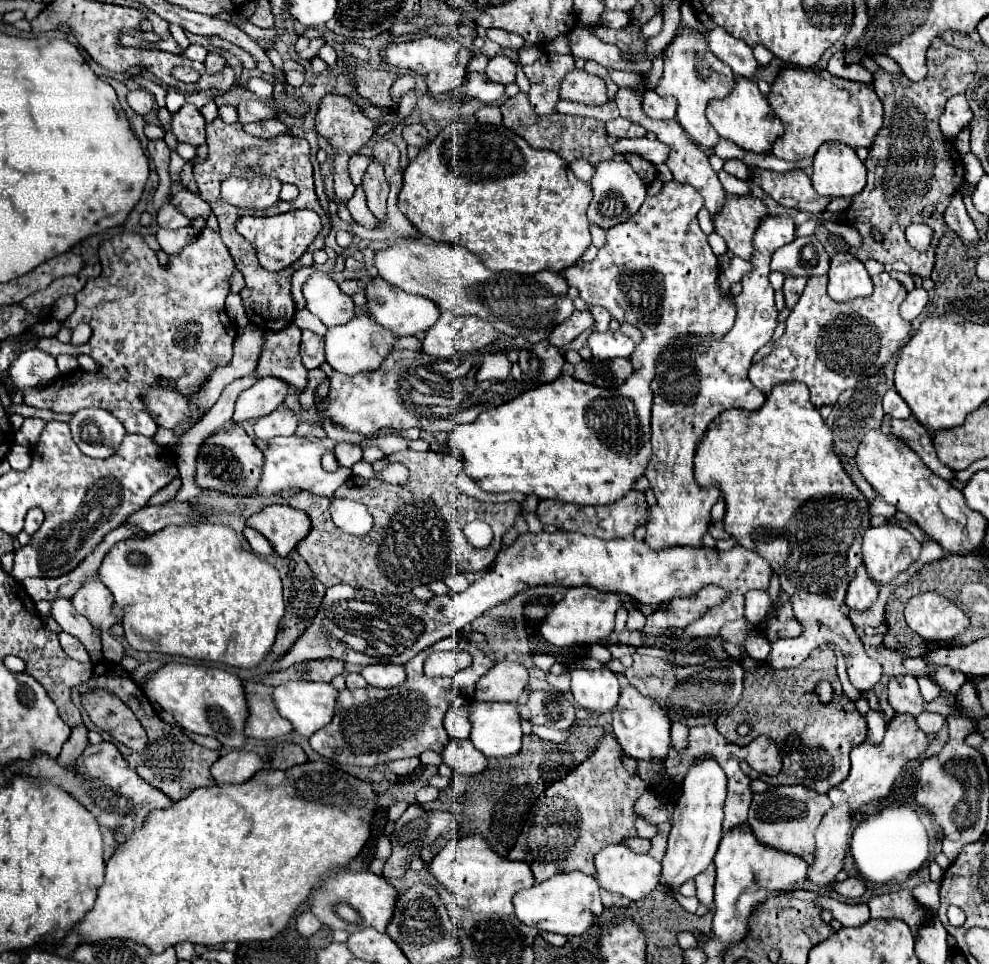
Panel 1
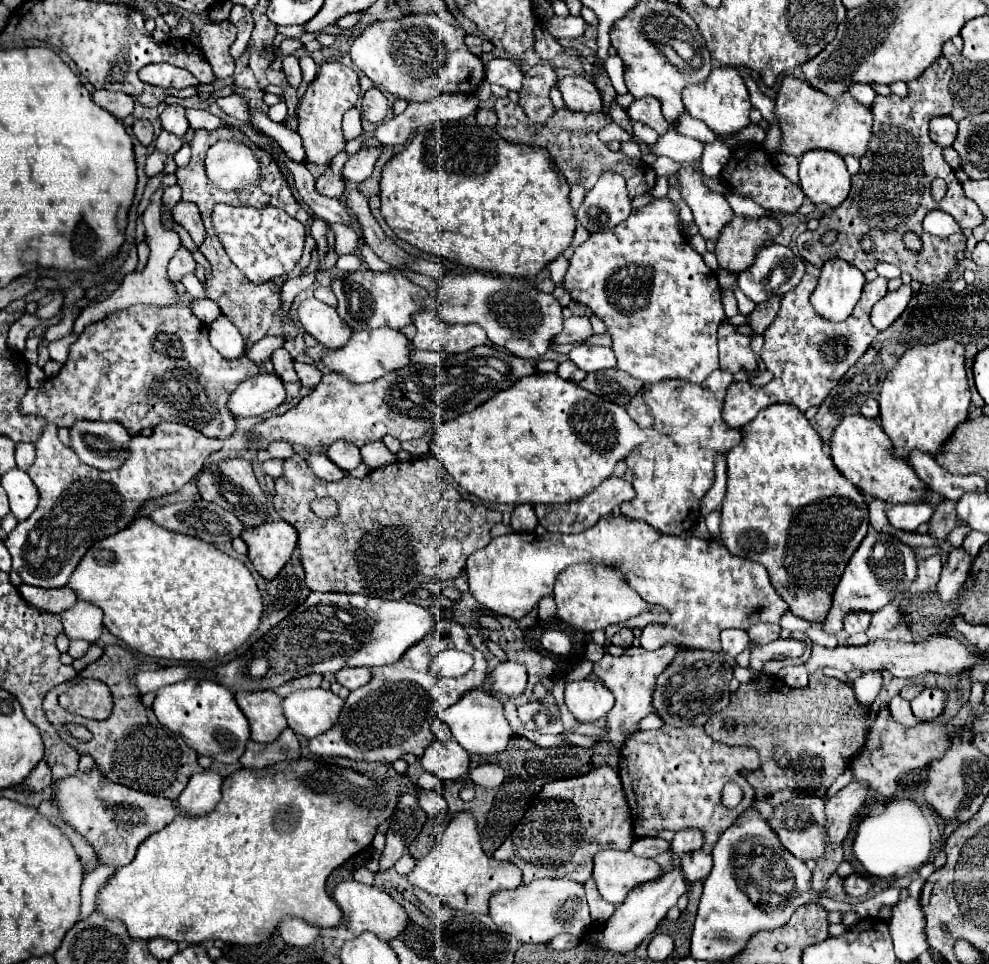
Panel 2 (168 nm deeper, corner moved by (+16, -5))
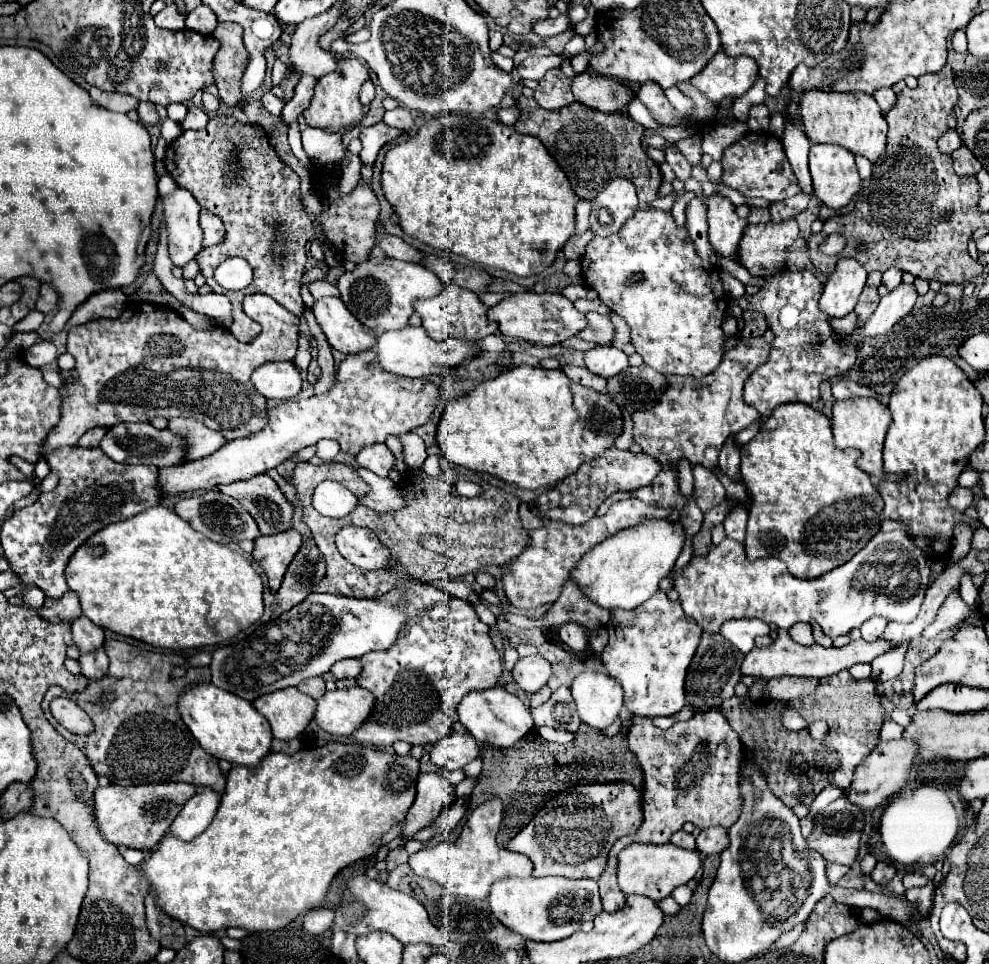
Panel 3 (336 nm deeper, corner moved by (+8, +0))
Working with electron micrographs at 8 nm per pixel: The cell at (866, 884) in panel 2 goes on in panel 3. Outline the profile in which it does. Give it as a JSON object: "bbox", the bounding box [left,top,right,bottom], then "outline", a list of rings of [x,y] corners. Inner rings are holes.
{"bbox":[870,863,896,887],"outline":[[[876,863],[874,871],[870,873],[870,879],[872,879],[872,881],[876,881],[878,885],[886,887],[886,885],[888,885],[888,881],[890,881],[894,875],[896,875],[896,869],[894,869],[892,865],[888,865],[888,863]]]}

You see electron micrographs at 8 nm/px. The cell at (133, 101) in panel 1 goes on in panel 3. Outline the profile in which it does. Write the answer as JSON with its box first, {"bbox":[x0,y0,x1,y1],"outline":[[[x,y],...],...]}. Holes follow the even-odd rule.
{"bbox":[90,87,138,113],"outline":[[[92,87],[90,89],[90,97],[102,105],[104,109],[110,109],[110,111],[120,111],[120,113],[128,113],[132,109],[138,107],[138,99],[132,97],[132,95],[124,95],[124,93],[108,93],[108,91],[102,91],[98,87]]]}

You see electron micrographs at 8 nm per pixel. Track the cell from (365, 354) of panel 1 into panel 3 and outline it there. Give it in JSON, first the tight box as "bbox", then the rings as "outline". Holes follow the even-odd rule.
{"bbox":[372,325,478,377],"outline":[[[406,325],[396,331],[384,331],[382,335],[376,337],[376,345],[372,351],[376,353],[376,359],[384,371],[404,377],[424,377],[432,373],[442,373],[450,367],[460,365],[466,359],[472,359],[478,353],[476,341],[464,343],[460,339],[444,339],[438,343],[426,335],[424,327],[412,327],[412,325]]]}

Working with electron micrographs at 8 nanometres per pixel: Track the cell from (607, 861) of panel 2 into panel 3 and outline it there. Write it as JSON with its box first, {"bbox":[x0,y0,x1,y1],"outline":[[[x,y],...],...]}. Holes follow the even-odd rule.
{"bbox":[618,843,700,901],"outline":[[[632,843],[618,853],[618,885],[628,893],[640,893],[652,897],[656,901],[668,897],[678,885],[688,883],[700,867],[700,853],[686,851],[672,843],[666,845],[646,845],[646,843]]]}

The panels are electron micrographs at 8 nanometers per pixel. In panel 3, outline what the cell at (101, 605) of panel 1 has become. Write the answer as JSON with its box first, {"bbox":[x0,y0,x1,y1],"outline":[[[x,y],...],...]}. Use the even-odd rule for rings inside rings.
{"bbox":[72,615,104,653],"outline":[[[80,615],[78,619],[72,621],[72,639],[74,645],[84,653],[84,651],[94,651],[104,643],[104,629],[96,623],[92,623],[88,617]]]}

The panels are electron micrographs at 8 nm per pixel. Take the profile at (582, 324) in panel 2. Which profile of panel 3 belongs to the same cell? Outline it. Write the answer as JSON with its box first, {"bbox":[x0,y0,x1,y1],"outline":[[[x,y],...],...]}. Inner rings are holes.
{"bbox":[580,313,614,345],"outline":[[[586,313],[586,329],[580,333],[588,333],[592,335],[592,339],[584,339],[584,341],[594,341],[600,345],[610,345],[612,337],[614,337],[614,327],[608,319],[608,315],[600,315],[600,313]]]}

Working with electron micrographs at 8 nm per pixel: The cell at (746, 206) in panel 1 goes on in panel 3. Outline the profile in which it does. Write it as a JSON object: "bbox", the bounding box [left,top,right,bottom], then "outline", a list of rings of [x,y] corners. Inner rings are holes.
{"bbox":[738,219,798,277],"outline":[[[794,219],[776,223],[776,225],[774,225],[774,221],[760,223],[760,225],[748,225],[740,239],[740,247],[738,247],[740,265],[746,267],[750,275],[770,277],[786,265],[786,249],[796,241],[796,237],[798,237],[798,225]]]}

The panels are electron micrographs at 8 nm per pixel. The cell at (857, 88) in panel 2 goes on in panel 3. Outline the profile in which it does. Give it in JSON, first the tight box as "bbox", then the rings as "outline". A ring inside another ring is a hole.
{"bbox":[874,89,896,113],"outline":[[[876,89],[876,91],[874,91],[874,99],[876,99],[876,103],[880,105],[882,113],[886,113],[886,111],[892,107],[892,103],[896,101],[896,95],[894,95],[892,89]]]}

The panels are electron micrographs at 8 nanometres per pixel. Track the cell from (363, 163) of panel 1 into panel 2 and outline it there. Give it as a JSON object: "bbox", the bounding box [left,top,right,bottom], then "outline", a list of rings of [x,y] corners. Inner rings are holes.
{"bbox":[344,146,382,182],"outline":[[[364,146],[360,148],[356,154],[352,154],[346,162],[346,168],[344,168],[344,178],[348,182],[362,182],[366,178],[370,178],[372,174],[372,168],[374,168],[374,162],[378,160],[382,152],[382,146],[374,148],[374,146]]]}

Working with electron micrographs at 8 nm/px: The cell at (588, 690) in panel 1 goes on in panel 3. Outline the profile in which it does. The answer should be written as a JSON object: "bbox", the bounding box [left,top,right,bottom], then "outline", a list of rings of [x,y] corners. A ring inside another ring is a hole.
{"bbox":[572,673,622,729],"outline":[[[580,673],[572,683],[578,715],[594,729],[608,727],[622,709],[622,687],[604,673]]]}

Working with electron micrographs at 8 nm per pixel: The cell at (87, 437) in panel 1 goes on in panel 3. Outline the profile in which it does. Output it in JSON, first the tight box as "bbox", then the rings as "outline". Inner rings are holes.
{"bbox":[100,423,184,465],"outline":[[[118,423],[106,431],[100,441],[100,449],[116,463],[124,465],[178,465],[184,459],[184,447],[180,447],[180,439],[172,435],[168,429],[154,429],[150,423]]]}

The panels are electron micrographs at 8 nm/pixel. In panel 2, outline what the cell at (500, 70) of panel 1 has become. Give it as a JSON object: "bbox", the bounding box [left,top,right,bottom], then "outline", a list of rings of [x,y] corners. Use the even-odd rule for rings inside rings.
{"bbox":[486,58,524,92],"outline":[[[496,58],[486,64],[486,82],[490,84],[500,84],[506,86],[508,90],[518,92],[522,88],[522,78],[524,78],[522,70],[512,60]]]}

